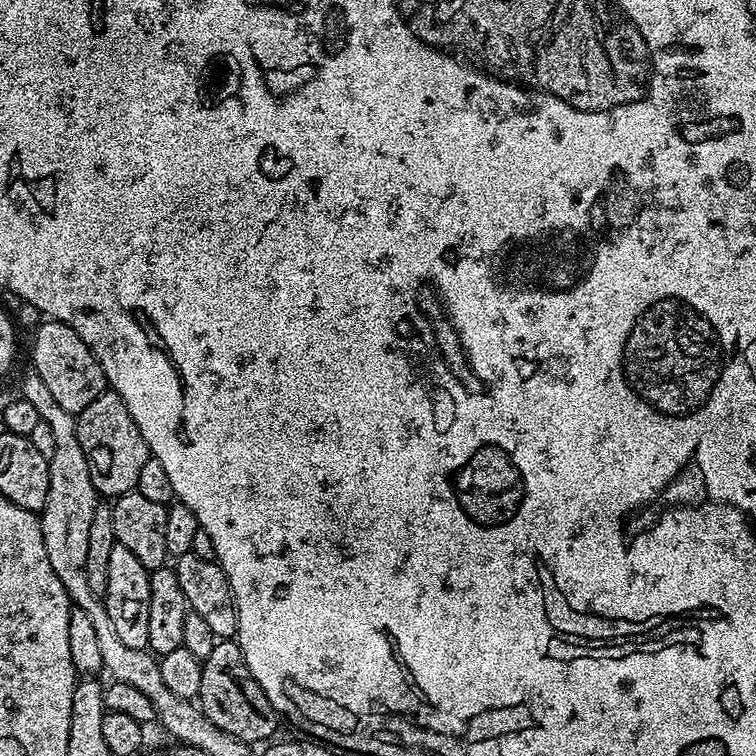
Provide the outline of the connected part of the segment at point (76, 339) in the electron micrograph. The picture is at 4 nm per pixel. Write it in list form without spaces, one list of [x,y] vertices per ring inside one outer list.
[[[51,318],[45,319],[40,327],[35,329],[32,340],[32,368],[31,371],[42,382],[46,382],[46,387],[50,390],[50,395],[62,410],[78,414],[98,398],[108,388],[108,379],[104,376],[102,366],[98,358],[82,342],[82,338],[73,328],[66,326],[60,320]]]

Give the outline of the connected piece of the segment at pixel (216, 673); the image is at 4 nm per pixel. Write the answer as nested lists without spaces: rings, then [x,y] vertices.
[[[217,639],[214,650],[210,650],[210,658],[202,661],[198,703],[214,726],[226,730],[226,734],[234,734],[234,738],[242,742],[256,746],[259,740],[268,742],[275,737],[272,735],[276,732],[278,717],[274,706],[270,706],[270,698],[266,698],[262,686],[254,682],[254,674],[250,674],[250,666],[246,666],[246,658],[235,639]]]

